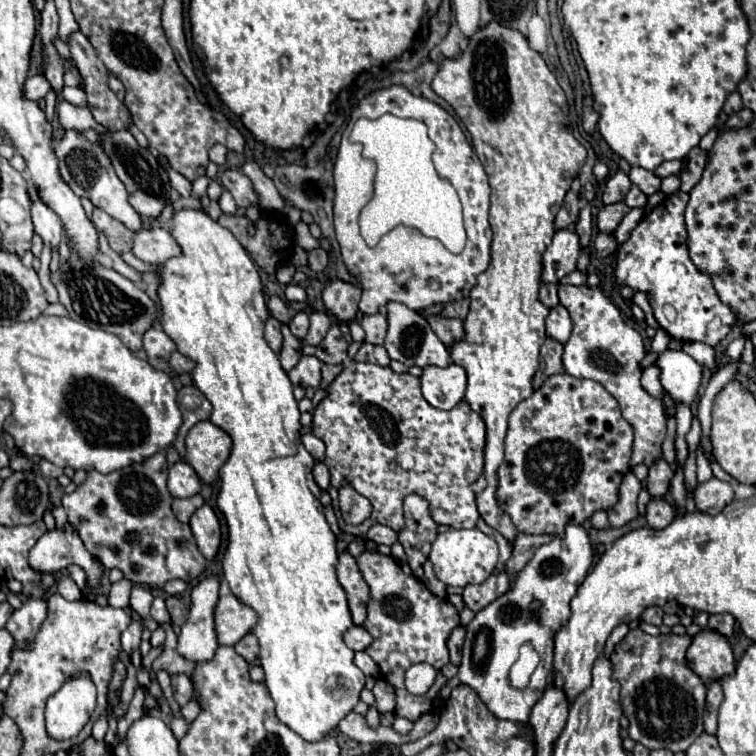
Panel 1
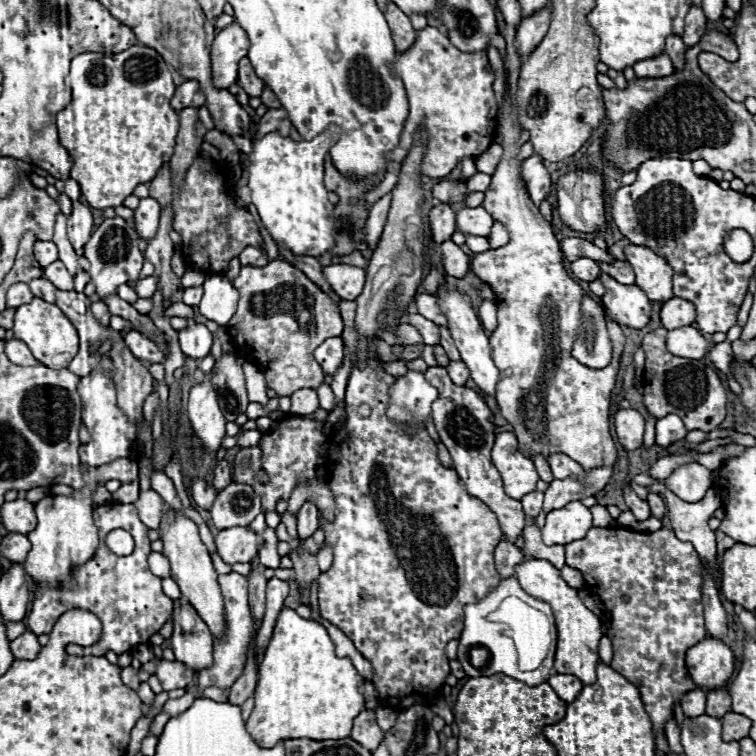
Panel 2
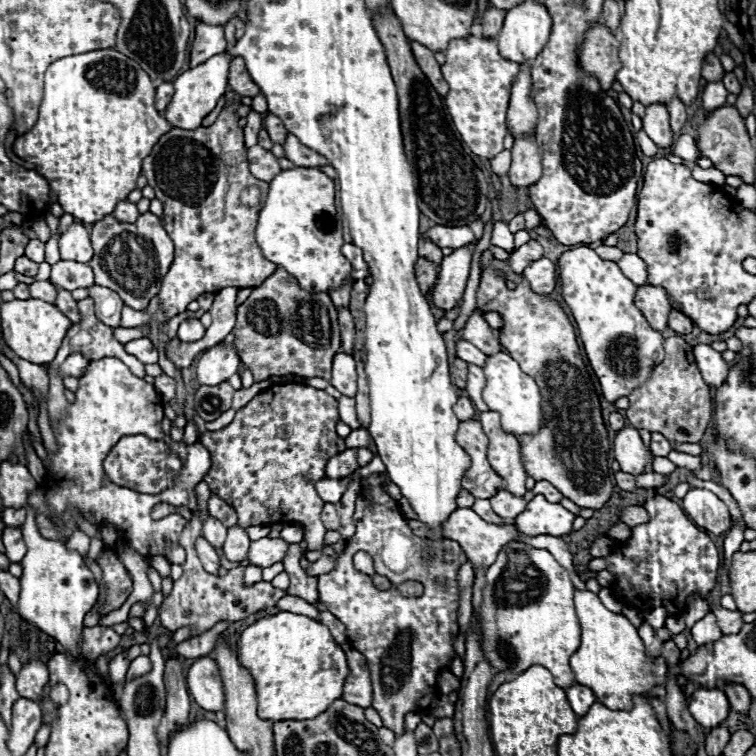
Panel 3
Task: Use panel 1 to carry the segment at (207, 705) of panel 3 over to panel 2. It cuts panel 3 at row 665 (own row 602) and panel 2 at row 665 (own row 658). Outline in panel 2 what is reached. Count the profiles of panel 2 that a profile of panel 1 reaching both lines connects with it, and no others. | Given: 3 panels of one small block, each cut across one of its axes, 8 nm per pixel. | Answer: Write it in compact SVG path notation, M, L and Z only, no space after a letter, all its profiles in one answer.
M174 600L172 608L172 624L174 634L170 638L172 650L178 662L194 668L196 672L202 668L210 668L212 664L212 634L206 622L198 616L192 604L184 600Z

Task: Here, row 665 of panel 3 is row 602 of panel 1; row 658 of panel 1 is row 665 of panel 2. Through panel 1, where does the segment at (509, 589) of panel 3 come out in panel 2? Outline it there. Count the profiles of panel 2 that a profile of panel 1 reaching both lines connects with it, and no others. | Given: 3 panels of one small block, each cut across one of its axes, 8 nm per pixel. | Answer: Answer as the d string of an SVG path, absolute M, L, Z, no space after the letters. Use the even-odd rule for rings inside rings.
M514 576L508 578L508 580L500 580L498 588L496 588L492 594L488 594L482 602L478 602L478 604L466 604L466 606L464 606L464 630L462 630L460 646L458 646L458 662L462 664L464 672L466 672L468 676L474 676L474 678L478 678L478 676L492 676L492 674L506 674L506 676L510 676L510 678L514 678L514 680L518 680L518 682L528 684L528 686L538 686L538 684L546 682L546 680L550 678L550 674L554 672L554 666L552 666L552 664L554 664L556 642L552 642L552 646L548 648L548 656L544 658L544 662L540 664L540 668L536 668L536 670L532 670L532 672L520 672L520 670L518 670L518 664L516 664L514 642L512 642L510 638L506 638L506 636L500 634L500 630L502 630L500 624L488 622L488 614L494 612L494 610L498 610L498 606L502 604L502 600L506 600L506 598L510 598L510 596L516 596L516 598L524 600L526 604L536 606L536 608L542 610L544 614L552 614L550 606L548 606L546 602L540 602L540 600L532 598L530 594L526 594L526 592L520 588L518 580L516 580ZM474 648L484 648L484 650L488 652L488 660L486 660L486 664L480 666L480 668L472 666L472 662L470 662L470 650L474 650Z

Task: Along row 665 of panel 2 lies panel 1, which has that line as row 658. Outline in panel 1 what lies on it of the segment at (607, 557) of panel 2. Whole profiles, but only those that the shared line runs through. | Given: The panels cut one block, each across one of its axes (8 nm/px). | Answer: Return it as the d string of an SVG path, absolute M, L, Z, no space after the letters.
M640 628L630 630L622 642L614 646L610 656L612 678L620 682L620 706L628 718L628 734L634 742L648 750L686 752L688 746L704 732L704 700L706 684L688 668L686 650L692 638L678 634L650 636Z

